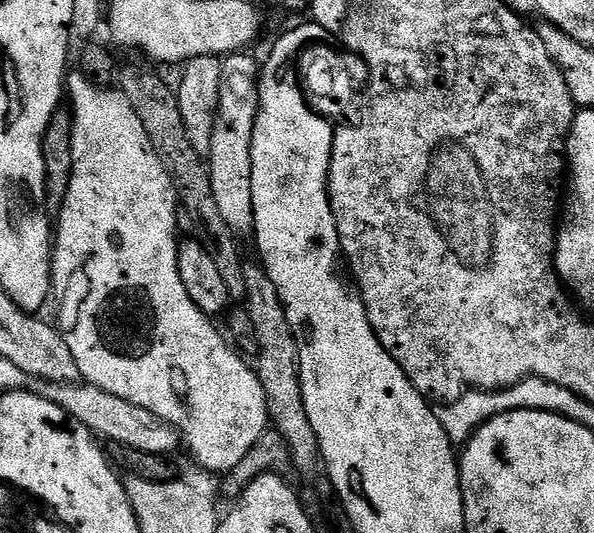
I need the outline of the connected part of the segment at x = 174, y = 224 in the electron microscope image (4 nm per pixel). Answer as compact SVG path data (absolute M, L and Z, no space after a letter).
M74 70L74 71L71 71L71 72L70 72L70 73L69 73L69 76L68 76L68 104L69 104L69 100L70 100L70 104L71 104L71 106L70 106L70 105L69 105L69 107L70 107L70 108L71 108L71 109L72 109L72 119L73 119L73 122L74 122L74 125L73 125L73 126L72 126L72 158L73 158L73 159L74 159L74 165L73 165L73 166L72 166L72 182L71 182L71 183L70 183L70 185L69 185L69 186L68 186L68 194L67 194L67 195L66 195L66 197L65 197L65 198L64 198L64 206L63 206L63 207L62 207L62 212L61 212L61 214L59 214L59 215L58 215L58 217L57 217L57 218L56 218L56 235L55 235L55 236L54 236L54 237L53 237L53 240L52 240L52 288L53 288L53 291L54 291L54 292L55 292L55 293L56 293L56 300L57 300L57 296L58 296L58 320L59 320L59 321L58 321L58 320L57 320L57 323L58 323L58 324L59 324L59 325L60 325L60 331L61 331L61 333L62 333L62 335L63 335L63 336L65 336L65 337L66 337L66 341L67 341L67 342L68 342L68 350L72 350L72 358L76 358L76 366L77 366L77 367L78 367L78 375L79 375L79 377L81 377L81 379L82 379L82 380L83 380L83 381L85 381L85 383L87 383L87 384L94 384L94 385L95 385L95 386L96 386L96 387L98 387L98 388L99 388L99 389L100 389L100 390L104 390L104 391L105 391L105 392L107 392L107 393L108 393L108 394L116 394L116 398L124 398L124 402L132 402L132 403L133 403L133 404L135 404L135 405L136 405L136 406L144 406L144 410L148 410L148 411L149 411L149 412L150 412L150 413L152 413L152 415L153 415L153 416L155 416L155 417L156 417L156 418L157 418L157 419L158 419L158 420L163 420L163 422L164 422L164 423L165 423L165 424L169 424L169 425L170 425L170 427L171 427L171 428L173 428L173 429L174 429L174 431L175 431L175 432L177 432L177 433L179 433L179 434L180 434L180 440L181 440L181 443L182 443L182 444L183 444L183 445L185 445L185 447L186 447L186 444L187 444L187 446L188 446L188 447L190 447L190 448L191 448L191 450L192 450L192 451L194 451L194 460L195 460L195 462L196 462L196 463L198 463L198 464L199 464L199 466L200 466L200 467L202 467L202 468L207 468L207 470L208 470L208 471L210 471L210 472L218 472L218 473L217 473L217 474L225 474L225 473L227 473L227 472L230 472L230 471L231 471L231 470L232 470L232 469L233 469L233 468L235 468L235 467L236 467L236 466L237 466L237 465L238 465L238 464L239 464L239 462L240 462L240 458L244 458L244 454L248 454L248 450L252 450L252 446L256 446L256 438L260 438L260 437L261 437L261 436L262 436L262 434L263 434L263 432L265 432L265 431L267 431L267 428L268 428L268 417L267 417L267 414L266 414L266 399L265 399L265 398L264 398L264 386L260 386L260 378L259 378L259 377L258 377L258 374L257 374L257 371L255 371L255 369L254 369L254 368L253 368L253 367L251 367L251 365L250 365L250 368L249 368L249 366L248 366L248 365L246 365L246 364L249 364L249 363L247 363L247 361L246 361L246 360L245 360L245 359L243 359L243 357L242 357L242 356L241 356L241 355L239 355L239 353L238 353L238 352L237 352L237 351L235 351L235 349L234 349L234 348L233 348L233 347L231 347L231 345L230 345L230 344L229 344L229 343L228 343L228 340L227 340L227 337L226 337L226 336L225 336L225 335L223 335L223 333L222 333L222 332L221 332L221 331L220 331L220 328L219 328L219 325L218 325L218 328L217 328L217 326L216 326L216 325L214 325L214 324L217 324L217 323L215 323L215 321L214 321L214 320L213 320L213 319L211 319L211 317L208 317L208 316L205 316L205 315L204 315L204 313L203 313L203 312L202 312L202 311L200 311L200 310L199 310L199 308L198 308L198 307L197 307L197 306L196 306L196 302L192 302L192 298L188 298L188 290L184 290L184 282L180 282L180 270L179 270L179 269L178 269L178 245L179 245L179 243L180 243L180 235L179 235L179 236L178 236L178 216L179 216L179 220L180 220L180 205L179 205L179 203L178 203L178 195L177 195L177 194L176 194L176 190L175 190L175 189L174 189L174 183L173 183L173 182L172 182L172 178L168 178L168 170L164 170L164 166L163 166L163 165L162 165L162 164L161 164L161 162L159 162L159 161L158 161L158 159L157 159L157 158L156 158L156 150L152 150L152 142L148 142L148 134L144 134L144 126L143 126L143 125L142 125L142 123L141 123L141 122L140 122L140 118L136 118L136 110L132 110L132 106L131 106L131 105L130 105L130 103L129 103L129 102L128 102L128 98L127 98L127 97L126 97L126 96L125 96L125 95L124 95L124 93L122 93L122 91L120 91L120 90L111 90L111 89L110 89L110 88L98 88L98 87L96 87L96 85L95 85L95 84L93 84L93 83L92 83L92 82L88 82L88 81L87 81L87 80L85 80L85 79L84 79L84 77L83 77L83 76L82 76L82 74L81 74L81 72L79 72L79 71L77 71L77 70Z

